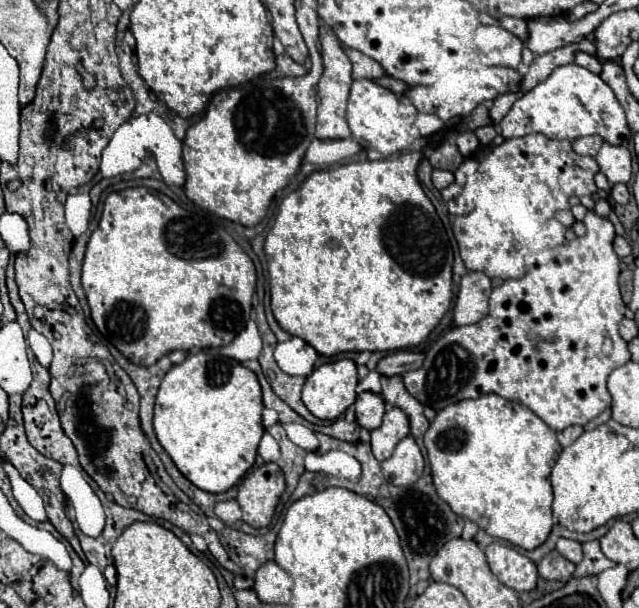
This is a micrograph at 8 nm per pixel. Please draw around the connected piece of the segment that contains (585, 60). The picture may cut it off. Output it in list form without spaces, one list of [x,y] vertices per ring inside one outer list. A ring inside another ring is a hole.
[[[578,52],[576,54],[576,60],[574,60],[578,66],[584,66],[584,68],[588,68],[590,72],[594,72],[594,74],[600,74],[602,72],[602,64],[594,58],[594,56],[590,56],[590,54],[584,54],[584,52]]]

